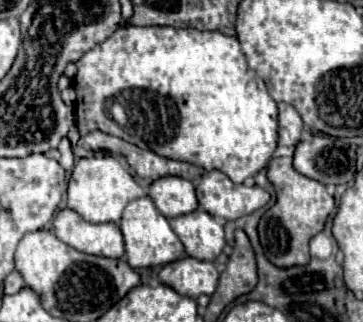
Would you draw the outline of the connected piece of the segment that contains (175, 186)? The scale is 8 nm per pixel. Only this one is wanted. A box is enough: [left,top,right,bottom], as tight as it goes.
[148,176,198,218]

